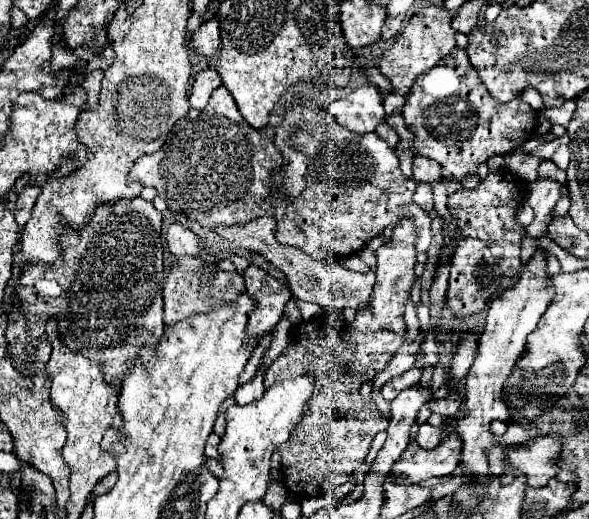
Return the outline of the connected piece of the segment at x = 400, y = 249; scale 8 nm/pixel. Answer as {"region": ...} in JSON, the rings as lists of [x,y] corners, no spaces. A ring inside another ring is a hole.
{"region":[[[404,217],[394,227],[392,241],[376,251],[378,279],[374,293],[370,295],[370,301],[356,311],[354,321],[332,321],[332,315],[322,311],[310,321],[296,323],[290,329],[288,347],[264,375],[264,389],[302,373],[312,373],[314,377],[314,393],[306,403],[302,425],[290,433],[290,441],[278,447],[284,485],[298,499],[324,495],[346,483],[358,465],[364,463],[372,437],[389,425],[389,421],[382,416],[373,415],[376,412],[375,403],[362,401],[360,385],[372,381],[404,343],[404,305],[410,297],[416,265],[414,239],[414,223],[410,217]]]}

